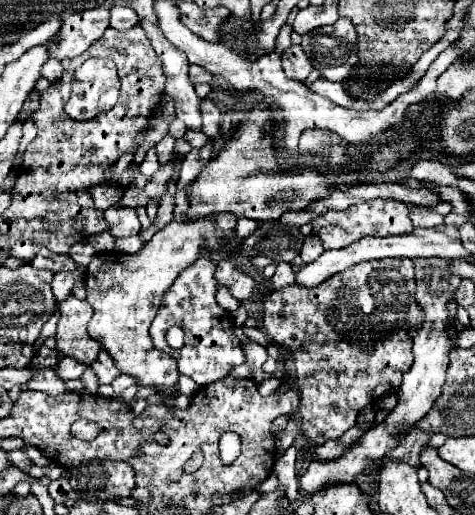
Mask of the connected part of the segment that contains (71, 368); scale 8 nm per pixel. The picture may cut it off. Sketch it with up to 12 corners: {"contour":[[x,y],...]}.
{"contour":[[63,358],[57,376],[63,382],[81,378],[85,366]]}

